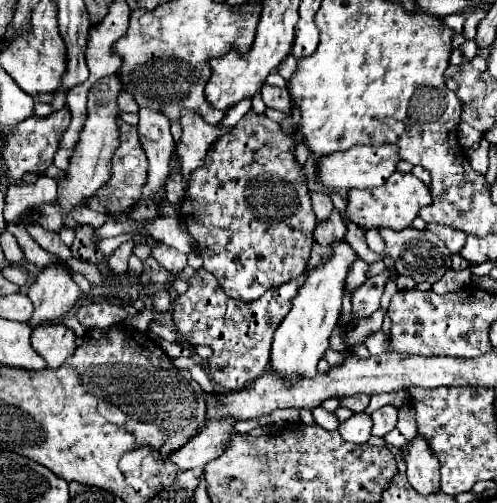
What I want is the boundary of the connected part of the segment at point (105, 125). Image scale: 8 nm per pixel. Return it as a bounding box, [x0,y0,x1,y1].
[34,75,122,231]

